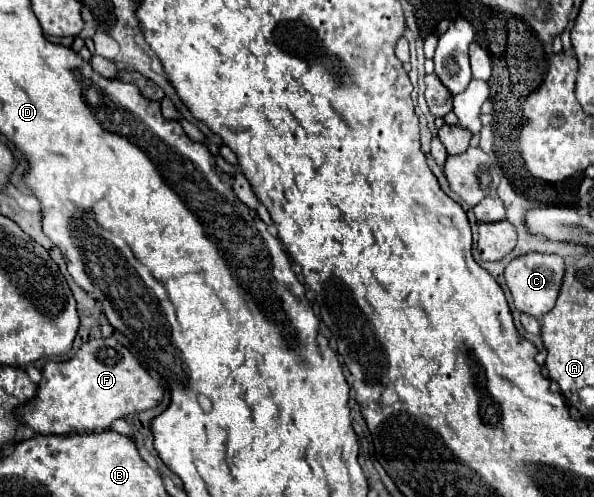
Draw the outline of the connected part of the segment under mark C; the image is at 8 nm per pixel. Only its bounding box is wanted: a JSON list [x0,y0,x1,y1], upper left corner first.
[506,253,566,319]

